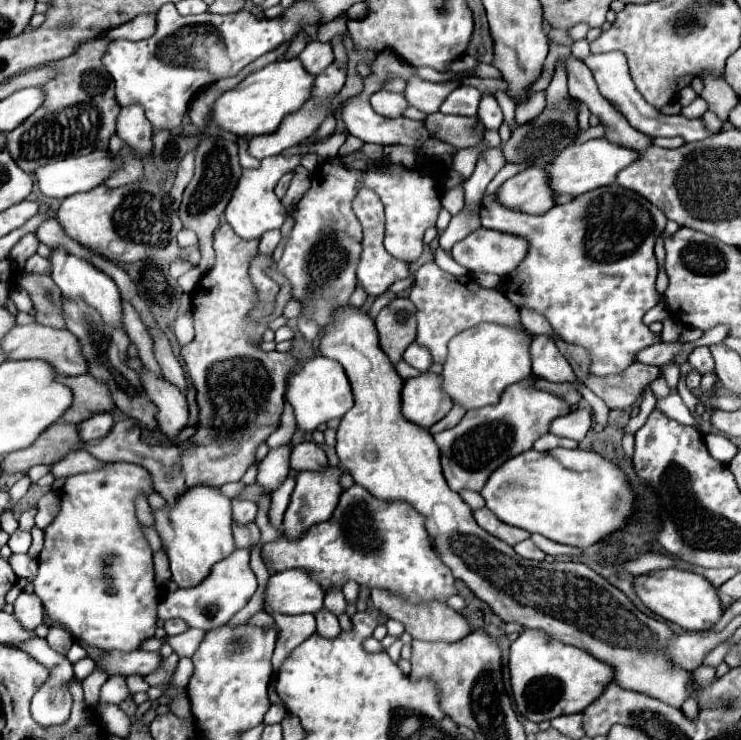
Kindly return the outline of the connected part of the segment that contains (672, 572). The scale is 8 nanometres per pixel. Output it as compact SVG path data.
M670 568L670 570L656 570L644 576L638 576L636 584L636 594L640 600L660 618L674 622L676 626L690 630L690 632L700 632L712 628L724 614L722 602L718 598L718 590L700 574Z

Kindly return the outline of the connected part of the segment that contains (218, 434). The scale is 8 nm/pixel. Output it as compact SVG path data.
M222 224L214 234L214 250L216 250L216 264L208 270L198 286L192 292L192 316L196 336L190 344L182 346L180 354L186 366L186 372L196 388L196 402L198 402L198 428L196 434L184 446L148 446L140 440L140 426L132 422L132 418L120 420L112 426L108 436L100 440L100 444L82 444L94 458L102 462L132 462L144 466L152 472L154 488L158 494L166 498L166 502L176 502L176 498L188 490L188 486L212 486L220 488L226 482L238 482L246 470L256 462L256 448L266 442L266 438L280 426L280 416L284 410L284 392L286 392L286 376L298 364L298 360L290 352L264 352L258 344L263 340L263 334L270 322L282 316L286 302L292 298L291 284L288 280L286 288L280 289L278 306L273 314L259 322L246 320L248 312L256 304L256 292L248 278L248 264L252 256L258 252L258 240L242 240L228 224Z

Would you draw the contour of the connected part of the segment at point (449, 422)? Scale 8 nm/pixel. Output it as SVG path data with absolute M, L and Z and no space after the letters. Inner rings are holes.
M454 406L440 422L436 422L432 428L430 428L430 432L432 434L436 434L436 432L442 432L444 428L452 428L452 426L456 426L460 420L462 420L462 416L466 414L466 410L462 408L462 406Z

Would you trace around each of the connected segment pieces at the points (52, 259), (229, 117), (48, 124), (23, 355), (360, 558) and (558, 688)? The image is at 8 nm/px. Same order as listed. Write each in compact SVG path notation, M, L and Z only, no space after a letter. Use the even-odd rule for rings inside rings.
M52 248L50 256L48 256L48 262L50 262L50 276L58 284L58 288L62 290L64 296L70 296L70 298L82 296L90 306L94 306L102 314L102 318L104 318L104 322L108 326L122 328L120 290L118 290L116 282L106 272L102 272L100 268L96 268L90 260L84 260L80 256L68 254L64 248Z
M298 58L272 62L272 64L264 66L262 70L246 76L236 88L224 92L216 100L210 118L220 128L226 128L236 136L272 134L278 128L278 124L284 120L286 114L296 112L306 100L310 100L314 80L316 80L316 76L308 74L308 70L304 70L304 66ZM260 126L266 126L266 128L260 128Z
M104 38L86 42L72 56L48 64L56 68L58 76L44 84L44 104L30 118L26 118L26 122L8 132L8 152L24 172L34 174L36 166L44 166L44 162L108 148L108 140L116 130L118 118L114 82L102 66L102 56L108 44L110 40L104 42Z
M38 322L26 324L26 326L14 326L4 338L2 338L4 354L10 360L28 360L28 358L46 358L60 374L64 376L80 376L88 372L86 358L80 350L80 342L70 330L56 330L50 326L42 326Z
M352 484L348 490L342 492L340 502L330 520L310 526L300 538L288 540L286 536L280 536L278 540L264 544L262 562L266 564L270 572L284 572L292 568L306 570L320 584L324 592L332 588L342 590L342 586L348 580L354 580L360 586L366 586L370 590L380 588L400 598L406 598L408 604L446 602L450 596L458 594L450 568L444 566L438 554L430 554L430 536L424 527L424 517L418 514L412 506L400 500L386 502L386 500L374 498L360 484Z
M528 628L510 646L510 682L518 712L532 722L542 722L582 712L614 682L614 668L576 646L548 638L542 630Z

